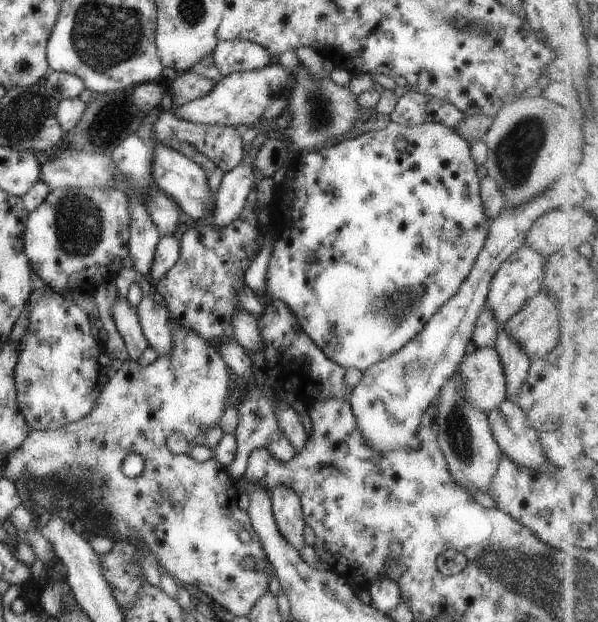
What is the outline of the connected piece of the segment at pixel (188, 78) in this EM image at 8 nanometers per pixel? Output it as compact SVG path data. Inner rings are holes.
M189 70L183 71L183 74L179 74L171 84L174 96L172 106L180 106L183 103L204 97L211 92L215 83L214 80L200 74Z

